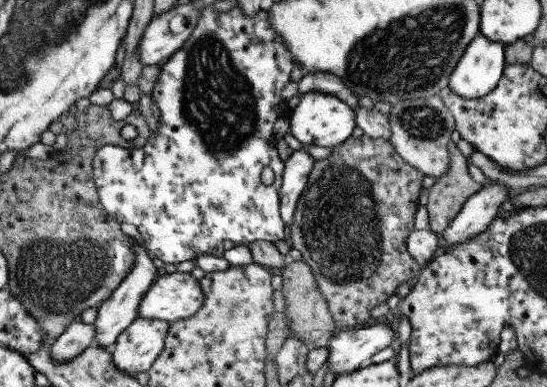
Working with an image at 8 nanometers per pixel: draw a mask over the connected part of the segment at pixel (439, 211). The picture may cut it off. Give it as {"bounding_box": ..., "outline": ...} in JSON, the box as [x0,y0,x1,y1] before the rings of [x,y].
{"bounding_box":[426,140,482,233],"outline":[[[452,140],[448,143],[448,152],[450,153],[449,169],[445,175],[436,178],[435,184],[429,189],[428,203],[426,205],[429,212],[428,228],[435,233],[441,233],[444,229],[447,229],[459,214],[459,210],[463,207],[467,198],[482,188],[482,183],[474,181],[469,175],[469,162]]]}

